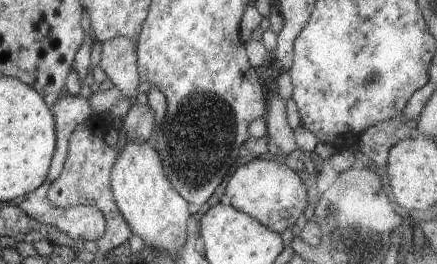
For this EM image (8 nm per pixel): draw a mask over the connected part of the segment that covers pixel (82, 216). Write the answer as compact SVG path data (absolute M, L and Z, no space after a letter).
M46 178L38 189L17 203L18 207L38 223L55 226L73 240L93 242L100 239L107 230L104 214L97 207L82 204L70 208L53 206L47 196L51 183Z

